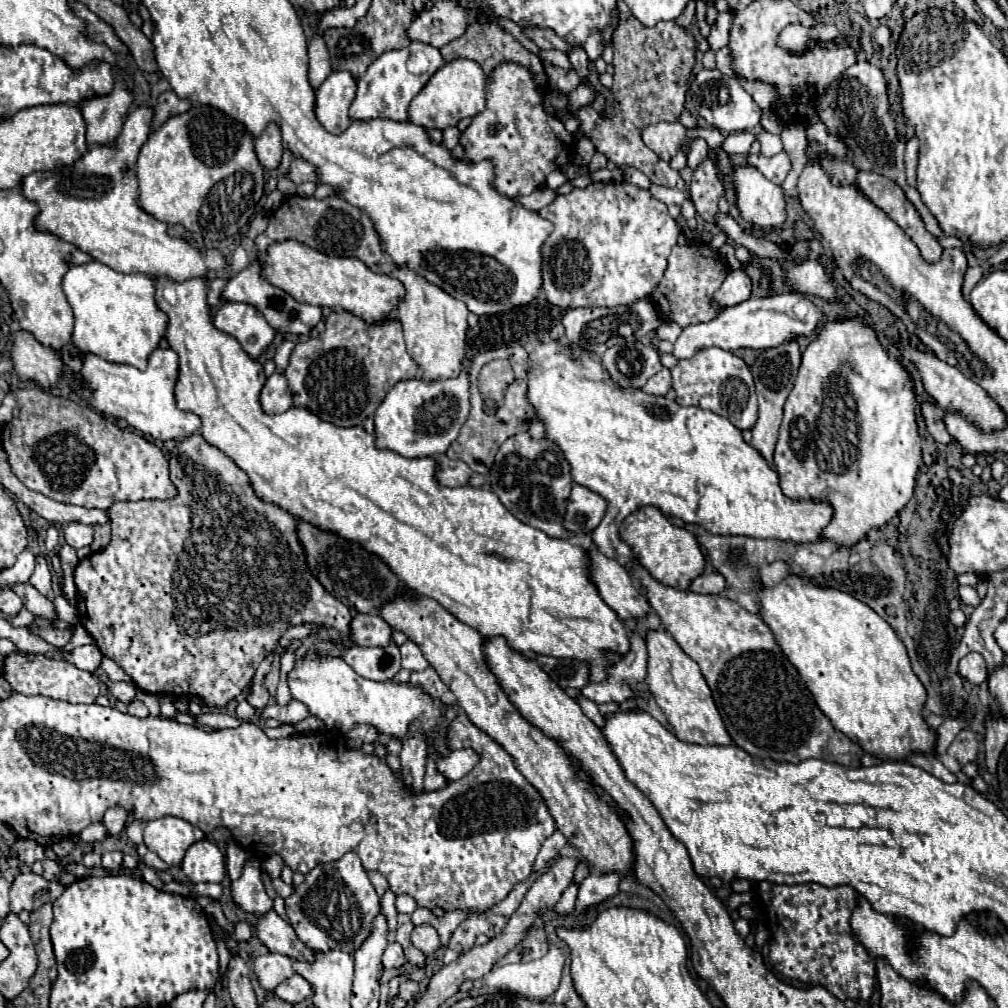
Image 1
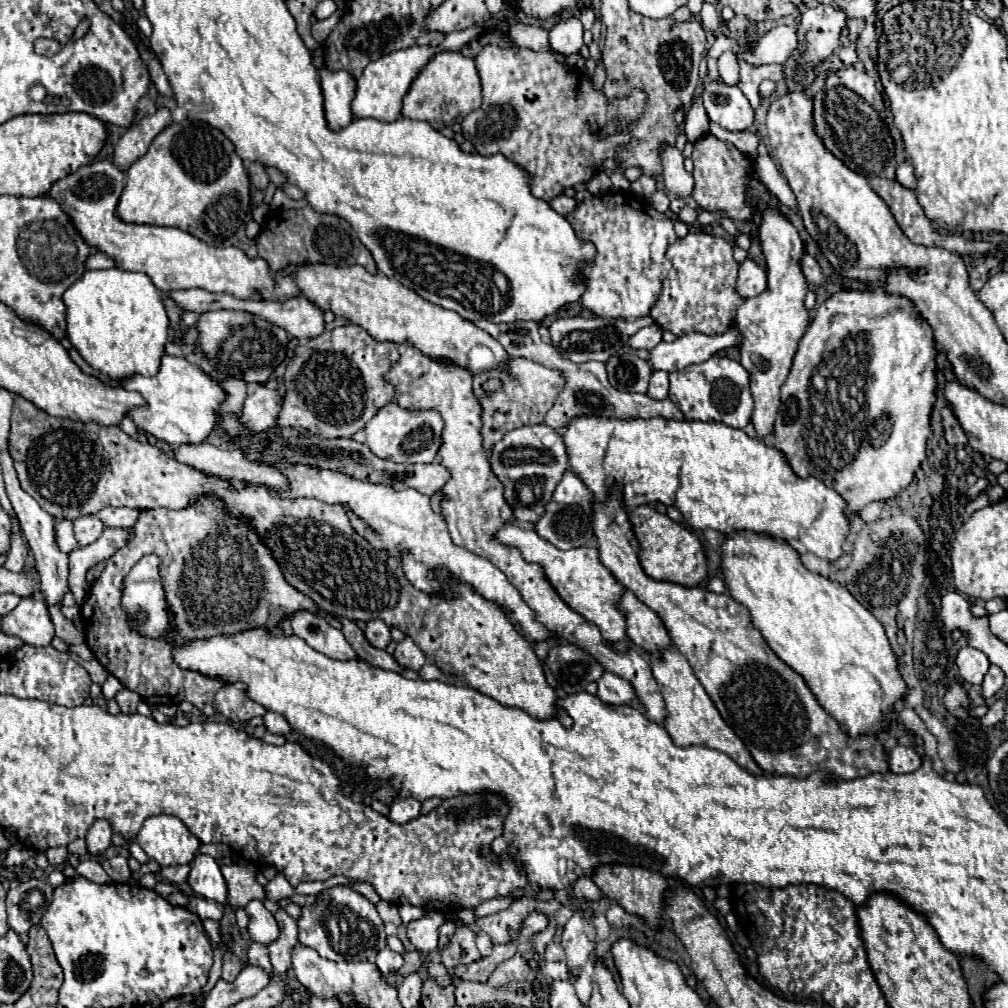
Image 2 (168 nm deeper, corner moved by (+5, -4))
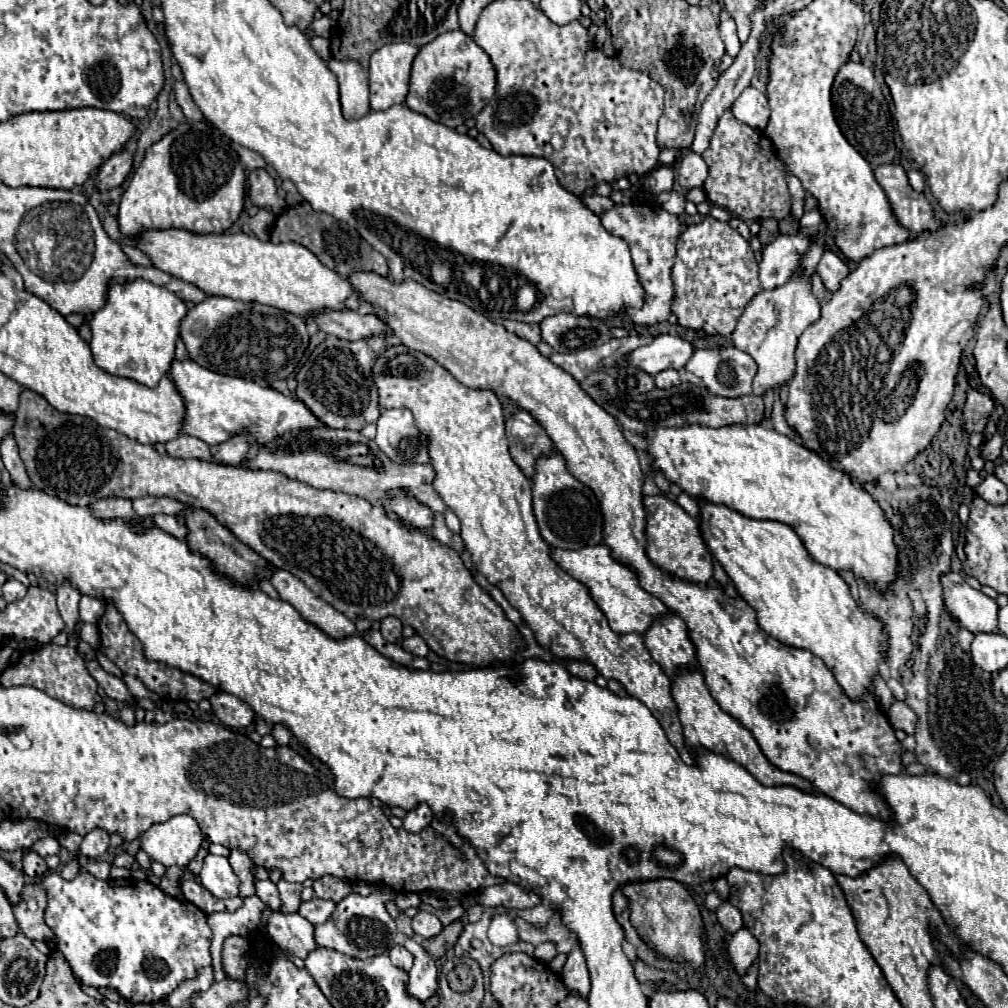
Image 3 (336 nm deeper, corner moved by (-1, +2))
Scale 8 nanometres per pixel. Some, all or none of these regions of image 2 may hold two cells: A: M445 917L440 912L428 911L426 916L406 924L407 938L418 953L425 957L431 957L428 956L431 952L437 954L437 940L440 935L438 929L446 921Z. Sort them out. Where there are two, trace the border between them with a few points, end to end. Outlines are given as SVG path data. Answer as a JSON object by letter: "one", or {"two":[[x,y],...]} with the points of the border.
{"A":"one"}

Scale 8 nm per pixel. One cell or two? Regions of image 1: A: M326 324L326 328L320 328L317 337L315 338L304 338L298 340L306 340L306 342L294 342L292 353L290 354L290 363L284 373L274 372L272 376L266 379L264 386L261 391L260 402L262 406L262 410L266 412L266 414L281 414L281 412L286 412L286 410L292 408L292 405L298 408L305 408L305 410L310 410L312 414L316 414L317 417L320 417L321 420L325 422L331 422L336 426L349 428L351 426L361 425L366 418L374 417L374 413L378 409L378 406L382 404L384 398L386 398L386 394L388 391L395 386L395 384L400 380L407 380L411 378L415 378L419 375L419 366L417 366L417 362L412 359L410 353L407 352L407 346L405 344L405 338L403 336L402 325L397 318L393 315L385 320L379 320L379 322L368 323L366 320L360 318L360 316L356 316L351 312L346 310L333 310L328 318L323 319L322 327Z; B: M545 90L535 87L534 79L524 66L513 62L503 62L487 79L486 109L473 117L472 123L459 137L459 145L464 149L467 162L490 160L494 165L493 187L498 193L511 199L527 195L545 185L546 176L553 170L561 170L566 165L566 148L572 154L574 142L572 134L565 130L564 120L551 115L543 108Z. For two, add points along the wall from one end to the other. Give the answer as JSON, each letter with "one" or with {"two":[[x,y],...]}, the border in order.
{"A":{"two":[[283,373],[292,395],[293,404]]},"B":"one"}

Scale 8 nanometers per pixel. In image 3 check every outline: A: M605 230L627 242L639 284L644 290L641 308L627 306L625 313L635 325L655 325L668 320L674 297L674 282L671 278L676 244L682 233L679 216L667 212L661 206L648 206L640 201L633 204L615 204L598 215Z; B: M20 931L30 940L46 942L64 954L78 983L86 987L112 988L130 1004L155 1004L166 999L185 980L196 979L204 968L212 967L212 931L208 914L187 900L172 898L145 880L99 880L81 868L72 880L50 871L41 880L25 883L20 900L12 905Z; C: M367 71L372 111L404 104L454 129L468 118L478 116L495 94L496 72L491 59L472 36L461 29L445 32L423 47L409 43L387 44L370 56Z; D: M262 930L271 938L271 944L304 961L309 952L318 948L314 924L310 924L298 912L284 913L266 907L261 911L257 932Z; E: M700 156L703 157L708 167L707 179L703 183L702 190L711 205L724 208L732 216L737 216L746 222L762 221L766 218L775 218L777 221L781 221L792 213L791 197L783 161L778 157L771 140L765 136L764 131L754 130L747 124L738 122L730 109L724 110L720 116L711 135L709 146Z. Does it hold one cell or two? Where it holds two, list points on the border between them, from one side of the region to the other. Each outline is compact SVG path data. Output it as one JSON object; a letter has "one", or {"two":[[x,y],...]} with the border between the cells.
{"A":"one","B":{"two":[[40,880],[47,896],[43,919],[52,931],[54,946]]},"C":{"two":[[420,47],[411,64],[408,90],[404,103]]},"D":"one","E":"one"}

